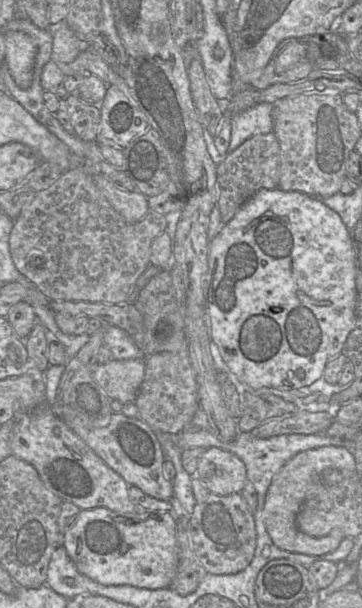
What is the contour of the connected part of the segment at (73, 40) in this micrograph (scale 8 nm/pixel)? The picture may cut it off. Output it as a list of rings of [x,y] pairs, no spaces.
[[[65,20],[52,26],[52,61],[57,63],[73,62],[85,49],[86,38],[73,32]]]

